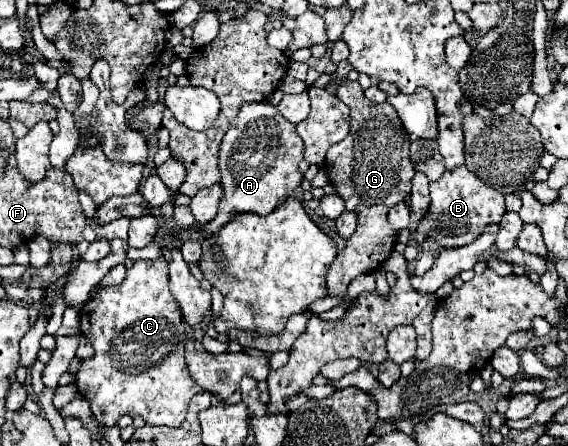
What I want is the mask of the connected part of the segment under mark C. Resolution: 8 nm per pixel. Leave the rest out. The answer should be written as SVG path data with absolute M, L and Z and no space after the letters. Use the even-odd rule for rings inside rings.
M163 256L155 260L137 260L119 286L109 286L83 304L81 332L91 340L95 356L83 360L77 374L77 390L91 402L91 412L103 426L115 426L123 414L133 418L141 416L151 426L181 426L187 416L189 400L203 392L191 378L183 360L185 322L181 320L181 310L169 290L167 278L169 270Z

